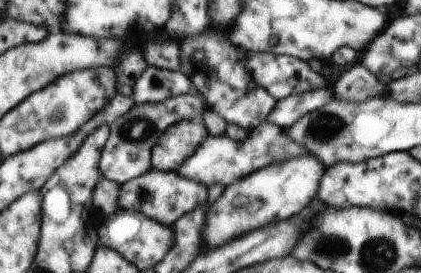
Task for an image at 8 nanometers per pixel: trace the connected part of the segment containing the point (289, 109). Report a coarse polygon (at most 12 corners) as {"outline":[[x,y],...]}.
{"outline":[[331,87],[277,100],[268,123],[285,128],[332,101]]}

